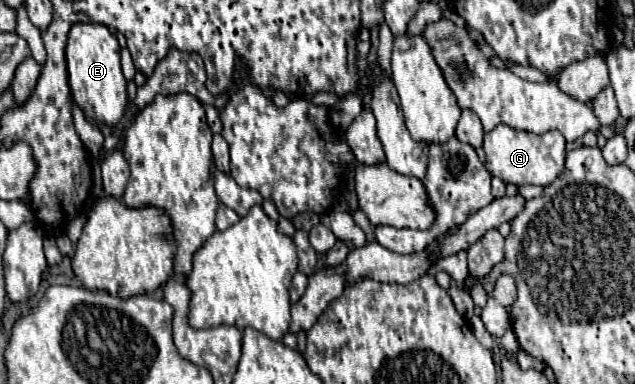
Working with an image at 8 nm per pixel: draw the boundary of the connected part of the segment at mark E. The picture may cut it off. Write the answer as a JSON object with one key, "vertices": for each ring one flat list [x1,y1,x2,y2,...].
{"vertices":[[74,23,68,33,66,63,72,99,84,115,108,125,118,123,128,103,126,79,120,69,120,45,108,27,98,23]]}

